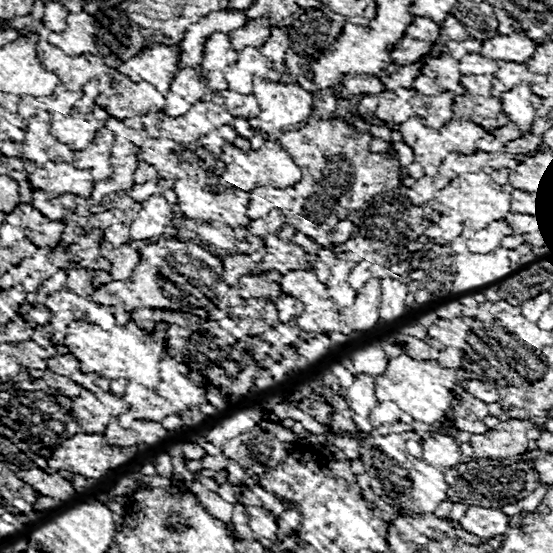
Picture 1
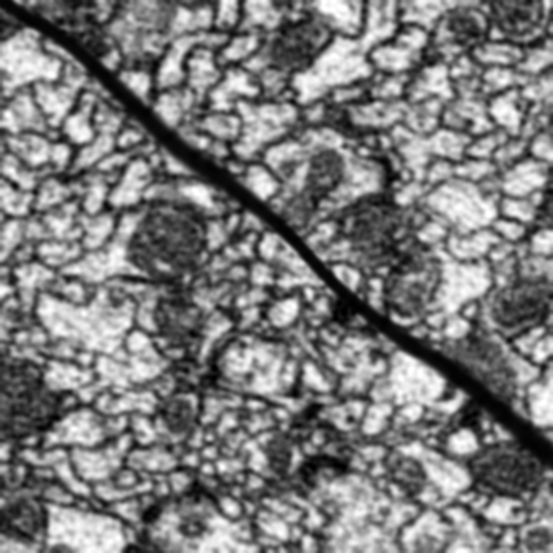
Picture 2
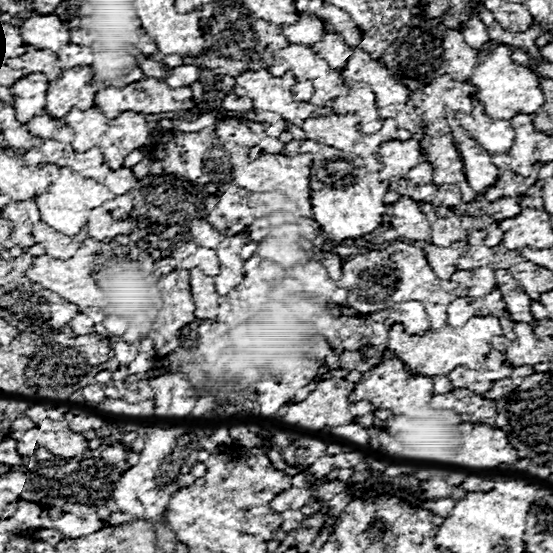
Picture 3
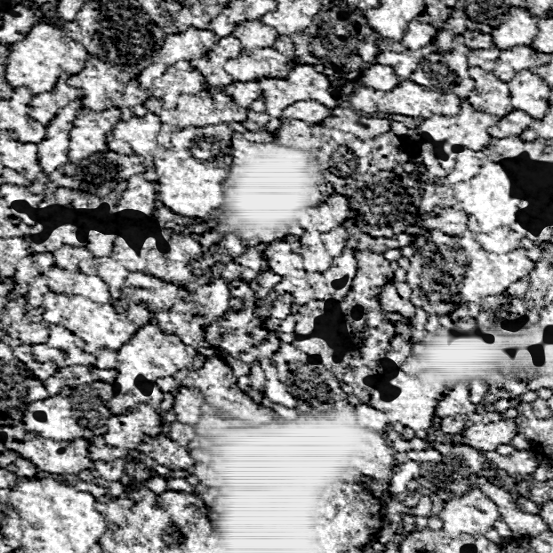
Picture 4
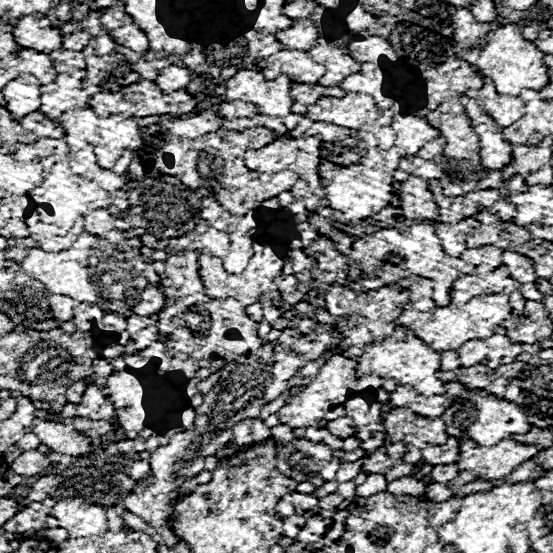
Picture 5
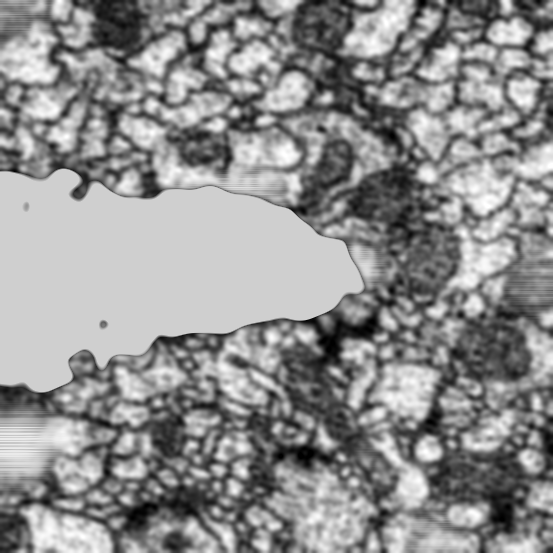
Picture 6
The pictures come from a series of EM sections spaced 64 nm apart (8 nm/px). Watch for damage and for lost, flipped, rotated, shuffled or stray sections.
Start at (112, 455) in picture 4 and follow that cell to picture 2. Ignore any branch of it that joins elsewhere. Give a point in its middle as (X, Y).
(155, 460)

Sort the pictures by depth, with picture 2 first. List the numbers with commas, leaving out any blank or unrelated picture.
2, 1, 6, 3, 5, 4

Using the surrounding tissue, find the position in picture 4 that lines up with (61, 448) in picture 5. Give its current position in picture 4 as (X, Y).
(491, 448)

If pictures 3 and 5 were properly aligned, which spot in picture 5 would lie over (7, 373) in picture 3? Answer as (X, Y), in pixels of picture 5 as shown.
(2, 368)

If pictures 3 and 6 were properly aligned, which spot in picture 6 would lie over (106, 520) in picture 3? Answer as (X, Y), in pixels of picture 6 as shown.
(435, 514)

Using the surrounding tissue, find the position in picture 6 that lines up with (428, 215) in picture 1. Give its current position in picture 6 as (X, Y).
(428, 199)

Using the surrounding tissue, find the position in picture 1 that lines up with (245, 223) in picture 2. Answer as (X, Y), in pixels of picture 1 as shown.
(267, 264)

